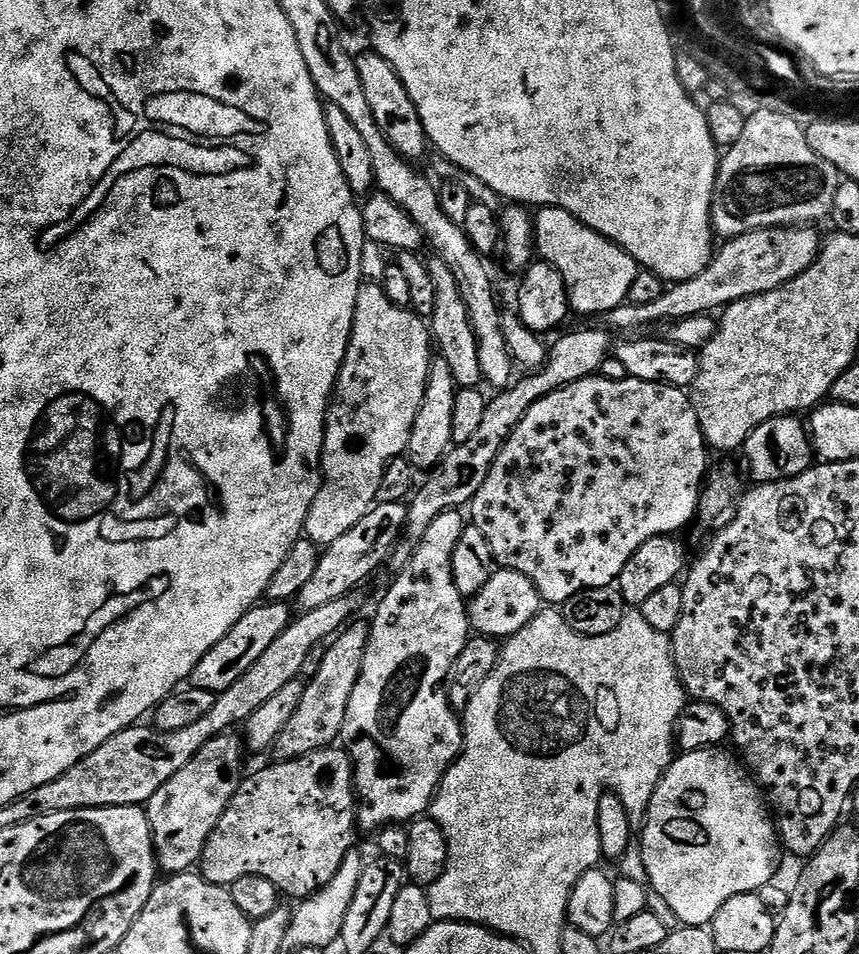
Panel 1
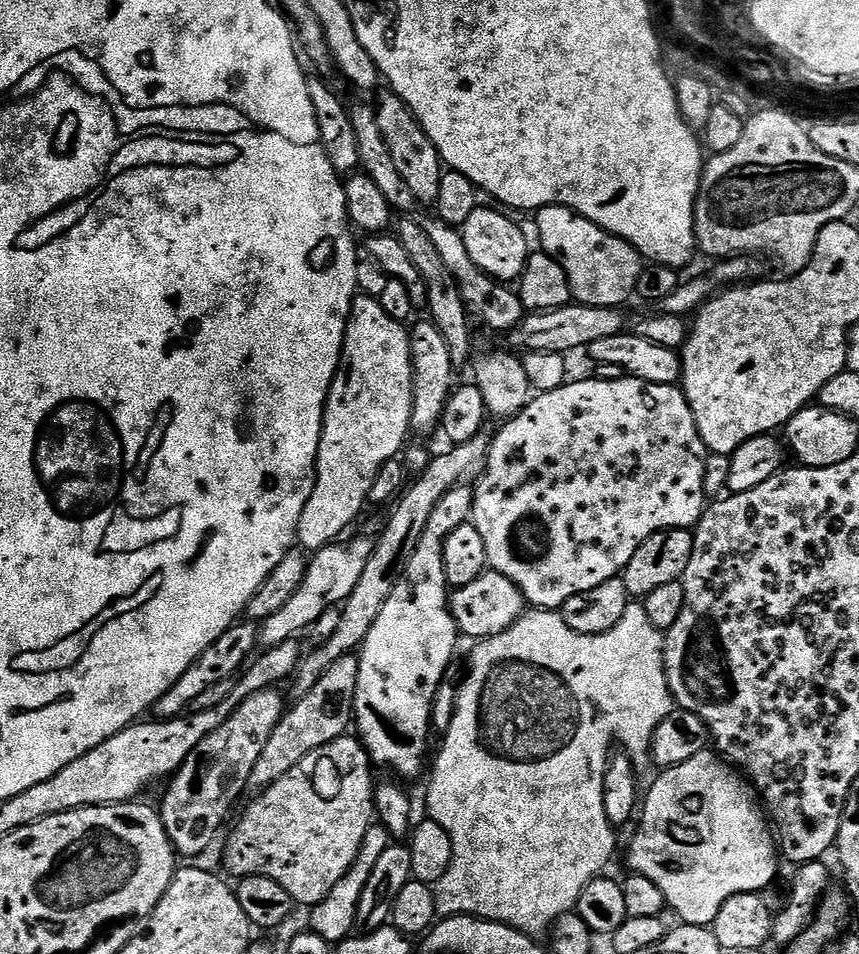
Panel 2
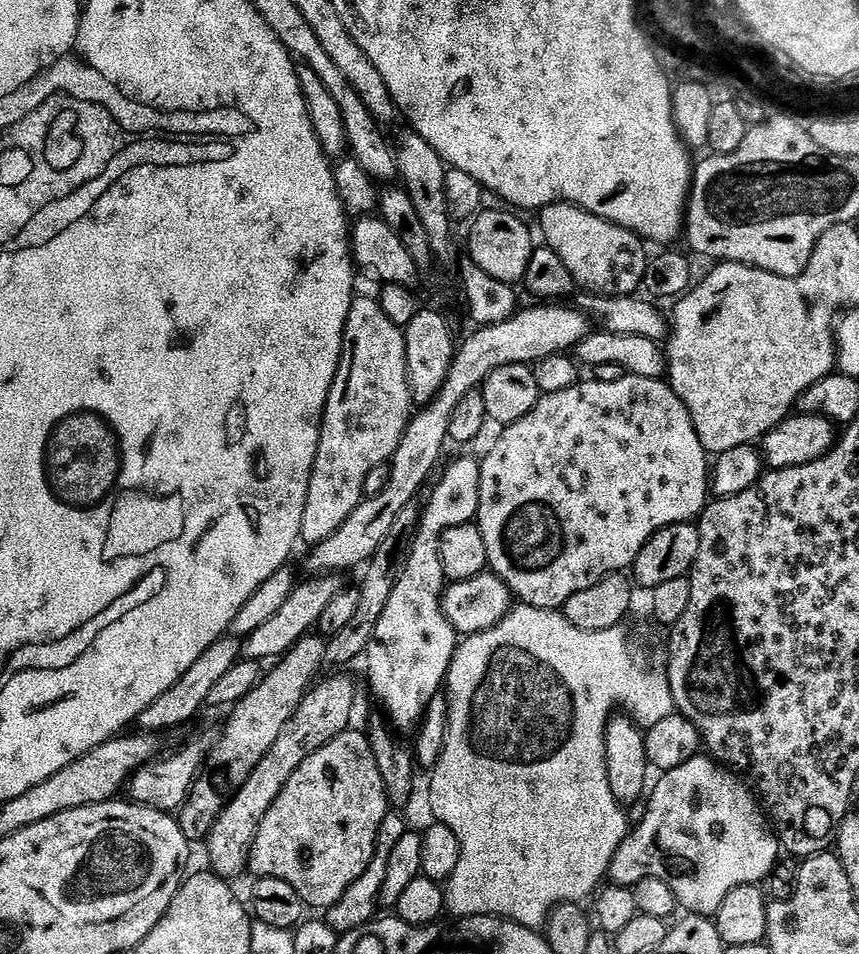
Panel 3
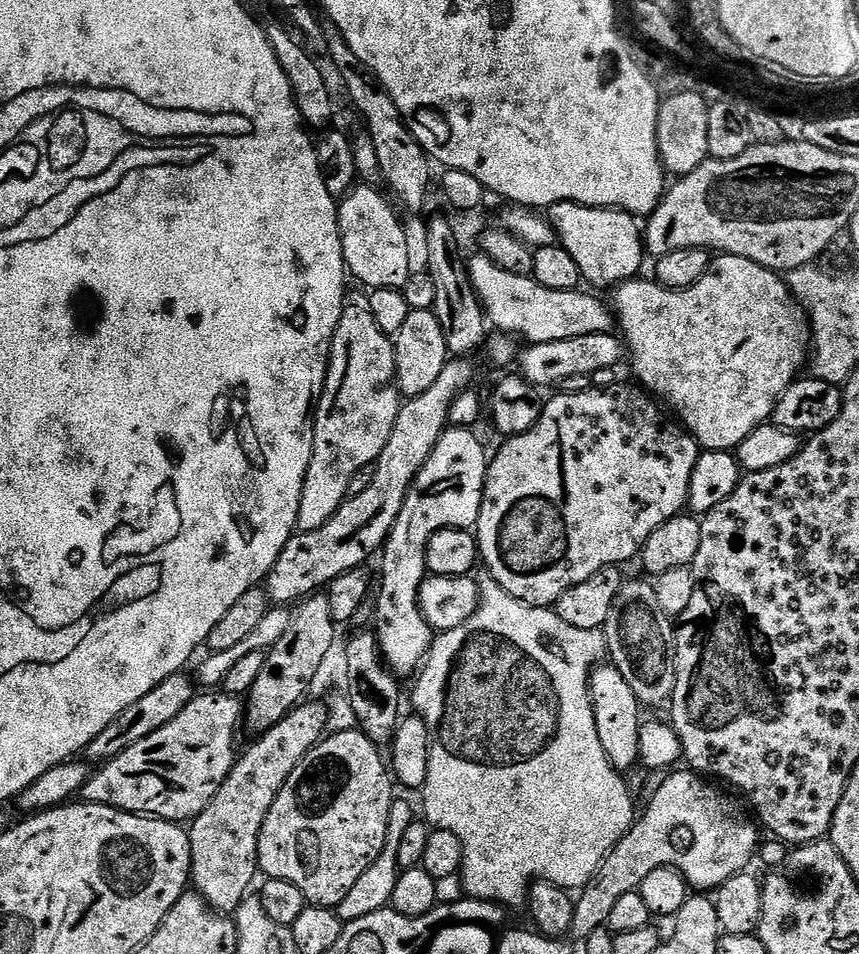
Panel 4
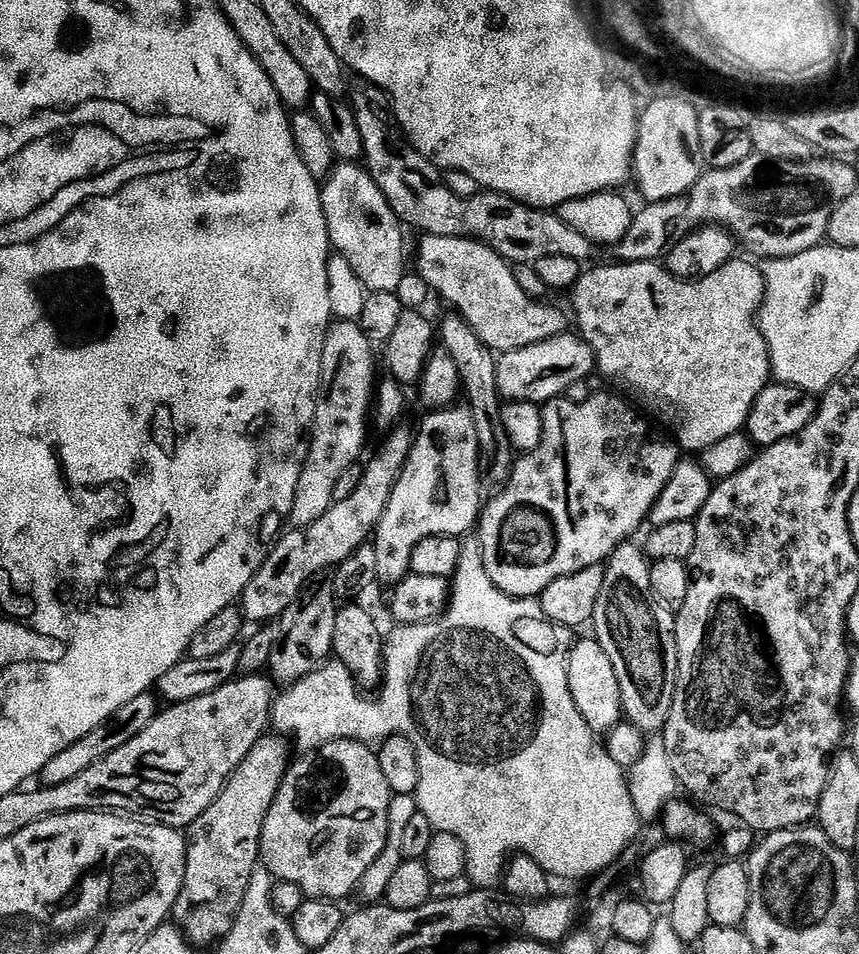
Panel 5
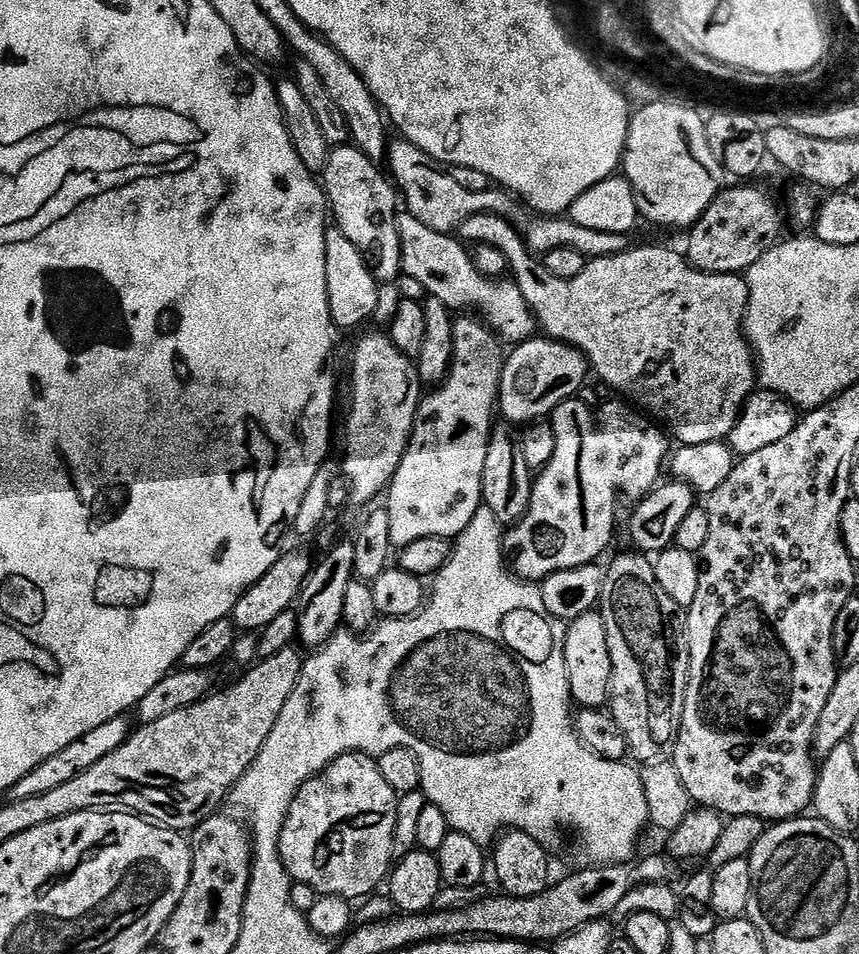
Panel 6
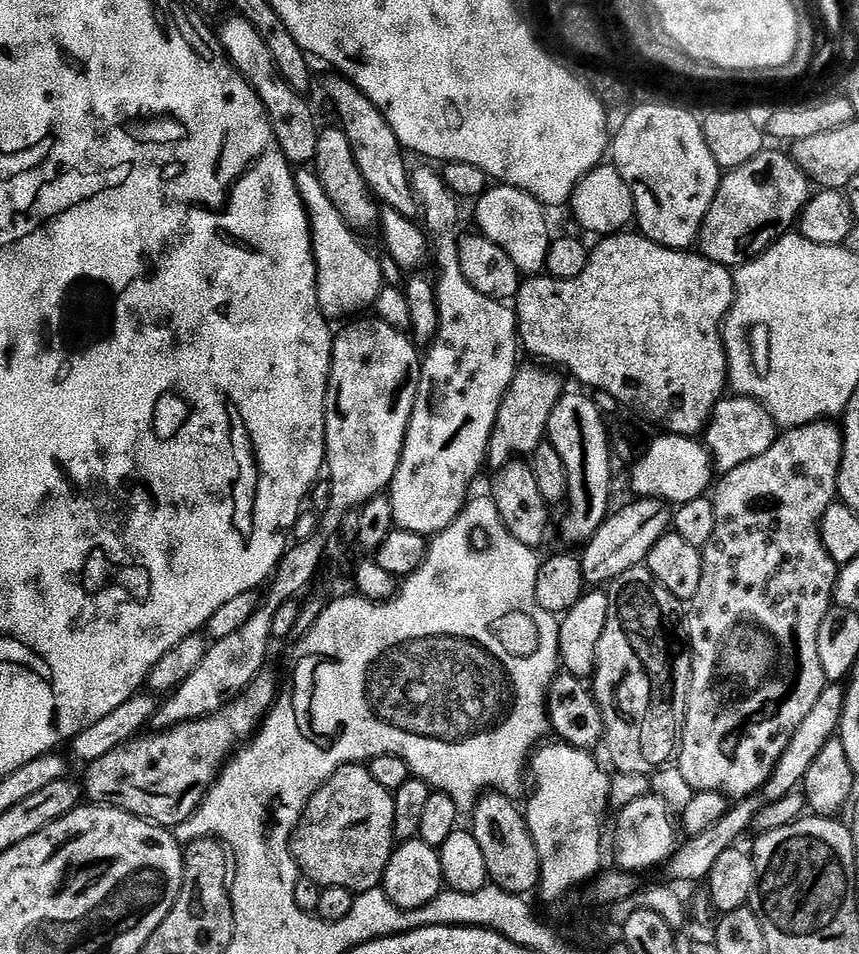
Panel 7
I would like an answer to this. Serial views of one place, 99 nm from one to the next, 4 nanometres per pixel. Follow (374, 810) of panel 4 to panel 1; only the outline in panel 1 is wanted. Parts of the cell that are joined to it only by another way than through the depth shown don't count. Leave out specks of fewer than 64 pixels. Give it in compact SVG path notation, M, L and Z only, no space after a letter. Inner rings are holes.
M329 746L297 760L272 762L269 768L251 776L252 773L241 780L239 792L210 834L200 856L199 875L211 884L231 886L238 878L246 878L246 874L258 874L258 878L270 878L285 897L314 895L338 873L358 833L356 770L352 759L343 747Z

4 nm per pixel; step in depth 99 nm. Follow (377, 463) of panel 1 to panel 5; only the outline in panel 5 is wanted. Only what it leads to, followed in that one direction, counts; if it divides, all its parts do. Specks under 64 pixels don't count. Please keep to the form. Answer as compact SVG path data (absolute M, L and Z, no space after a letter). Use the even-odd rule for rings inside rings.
M350 320L333 323L328 333L324 358L330 365L330 379L316 420L312 423L308 461L304 464L290 517L292 528L310 526L328 512L337 495L336 487L340 479L355 466L356 459L368 444L368 411L373 411L378 389L376 352L372 349L372 343L373 337L359 323Z

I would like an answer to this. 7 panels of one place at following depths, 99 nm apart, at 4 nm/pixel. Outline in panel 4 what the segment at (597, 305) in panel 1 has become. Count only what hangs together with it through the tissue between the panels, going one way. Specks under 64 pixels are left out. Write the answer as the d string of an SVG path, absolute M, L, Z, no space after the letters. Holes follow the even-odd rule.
M567 200L553 204L547 209L546 217L556 232L560 247L574 258L581 277L587 283L589 280L596 288L611 289L641 275L640 267L646 261L644 238L637 217L629 212L621 212L619 208L591 208Z

